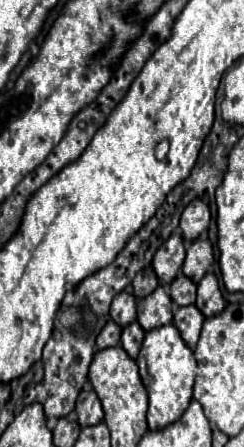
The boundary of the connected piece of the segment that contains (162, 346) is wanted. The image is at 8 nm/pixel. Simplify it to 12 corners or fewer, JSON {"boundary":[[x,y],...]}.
{"boundary":[[175,324],[147,332],[137,356],[151,430],[193,398],[197,360]]}

